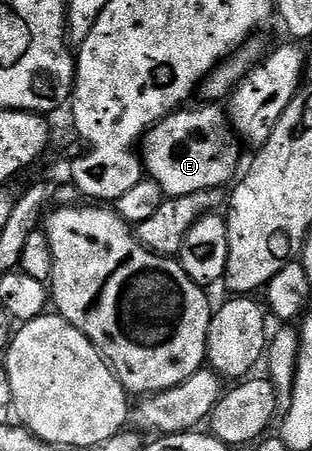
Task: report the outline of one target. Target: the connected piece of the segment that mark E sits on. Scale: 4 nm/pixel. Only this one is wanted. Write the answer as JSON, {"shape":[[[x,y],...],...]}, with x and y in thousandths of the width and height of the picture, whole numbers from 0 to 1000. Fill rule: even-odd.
{"shape":[[[673,226],[657,235],[663,239],[587,237],[465,286],[468,304],[449,326],[455,370],[465,388],[494,397],[522,437],[590,439],[590,430],[660,426],[670,417],[708,419],[712,408],[734,410],[766,388],[763,353],[776,337],[744,308],[731,259],[696,228]]]}

